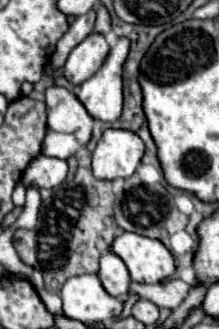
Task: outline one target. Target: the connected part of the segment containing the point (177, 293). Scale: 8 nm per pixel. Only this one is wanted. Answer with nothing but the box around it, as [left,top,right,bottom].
[131,279,189,309]

